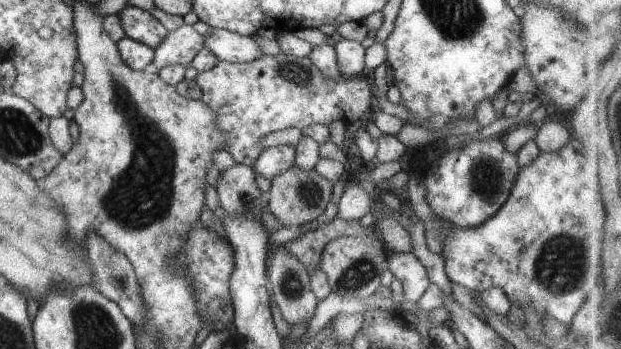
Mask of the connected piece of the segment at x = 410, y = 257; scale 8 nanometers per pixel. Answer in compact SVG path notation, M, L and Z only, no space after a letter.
M389 253L384 265L385 269L391 270L397 281L401 281L404 299L411 303L417 303L423 293L427 291L427 287L431 285L425 267L413 253Z

